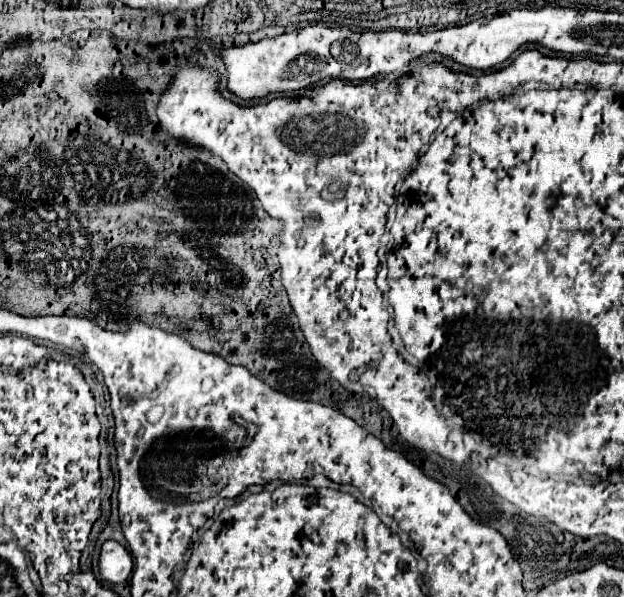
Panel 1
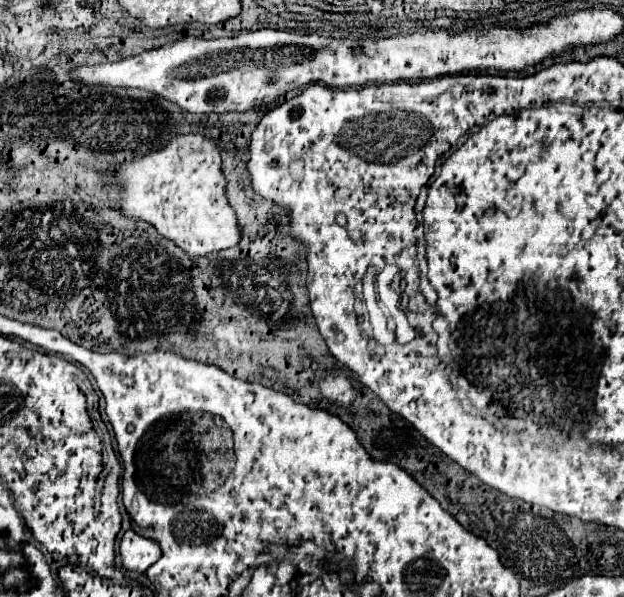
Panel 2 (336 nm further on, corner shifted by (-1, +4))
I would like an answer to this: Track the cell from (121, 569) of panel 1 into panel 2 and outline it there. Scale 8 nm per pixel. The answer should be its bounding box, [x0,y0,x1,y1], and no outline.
[120,529,162,573]

